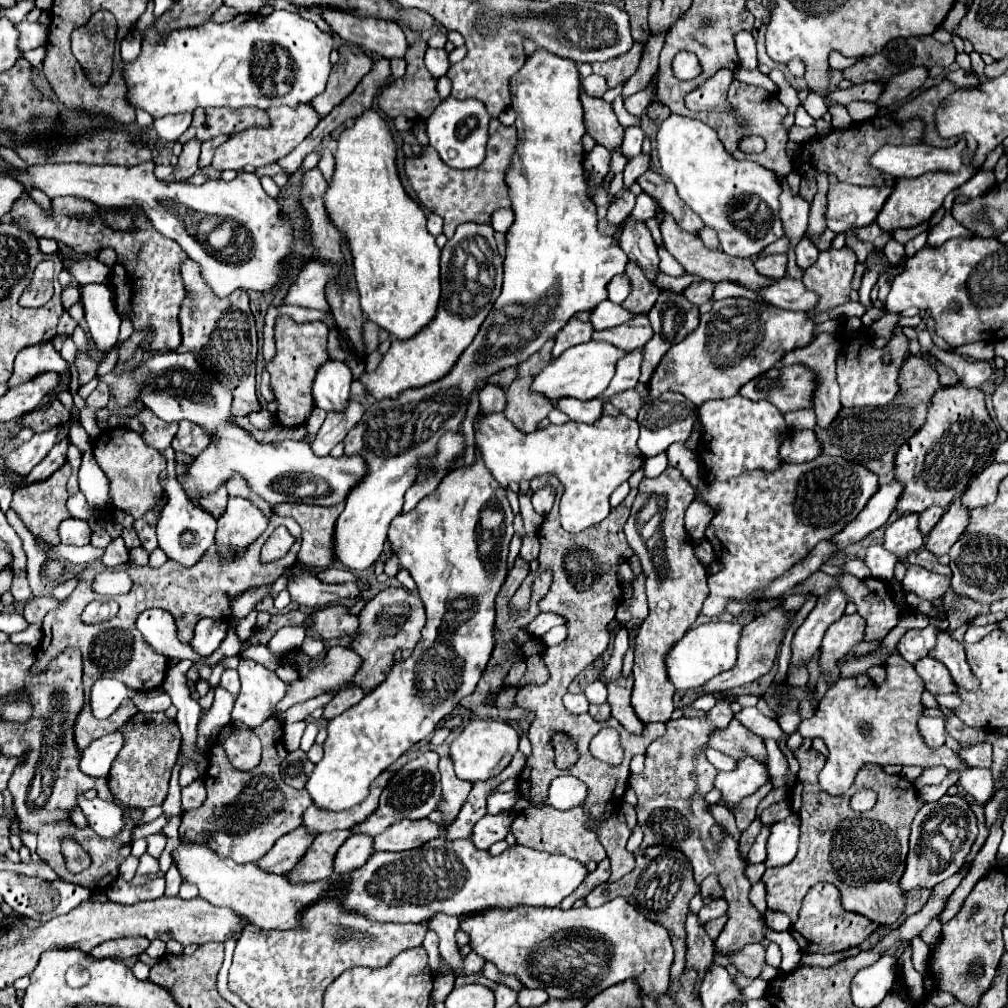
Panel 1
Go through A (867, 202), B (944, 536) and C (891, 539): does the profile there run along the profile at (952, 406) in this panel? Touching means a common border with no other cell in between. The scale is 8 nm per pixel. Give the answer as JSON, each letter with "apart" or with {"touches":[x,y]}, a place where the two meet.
{"A":"apart","B":{"touches":[951,501]},"C":{"touches":[911,512]}}

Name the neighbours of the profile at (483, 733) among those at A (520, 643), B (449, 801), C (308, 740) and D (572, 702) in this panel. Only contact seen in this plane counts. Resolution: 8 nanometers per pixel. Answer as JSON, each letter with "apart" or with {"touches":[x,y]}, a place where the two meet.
{"A":{"touches":[491,718]},"B":{"touches":[455,773]},"C":"apart","D":"apart"}

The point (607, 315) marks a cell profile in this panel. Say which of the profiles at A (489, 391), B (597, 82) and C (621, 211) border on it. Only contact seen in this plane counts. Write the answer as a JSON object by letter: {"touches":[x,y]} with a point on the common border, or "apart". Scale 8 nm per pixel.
{"A":"apart","B":"apart","C":"apart"}

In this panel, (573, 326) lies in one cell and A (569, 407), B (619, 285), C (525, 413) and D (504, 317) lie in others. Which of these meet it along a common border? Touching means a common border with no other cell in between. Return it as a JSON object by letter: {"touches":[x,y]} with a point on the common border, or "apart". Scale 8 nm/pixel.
{"A":"apart","B":"apart","C":{"touches":[551,349]},"D":{"touches":[563,325]}}

